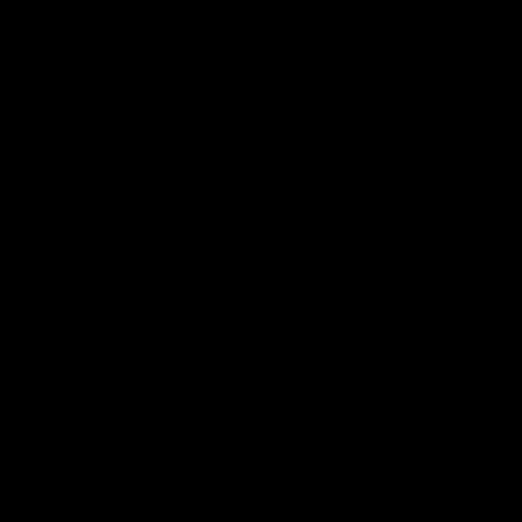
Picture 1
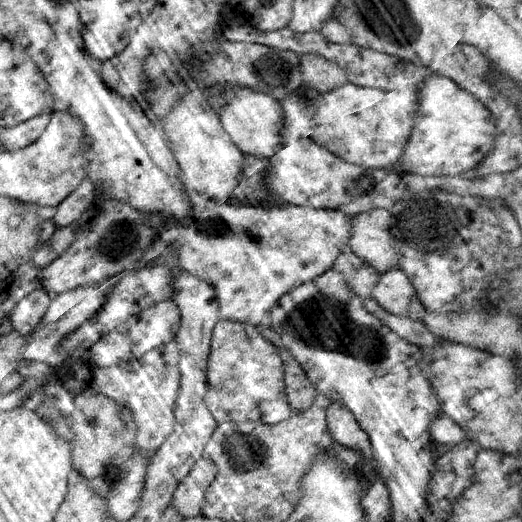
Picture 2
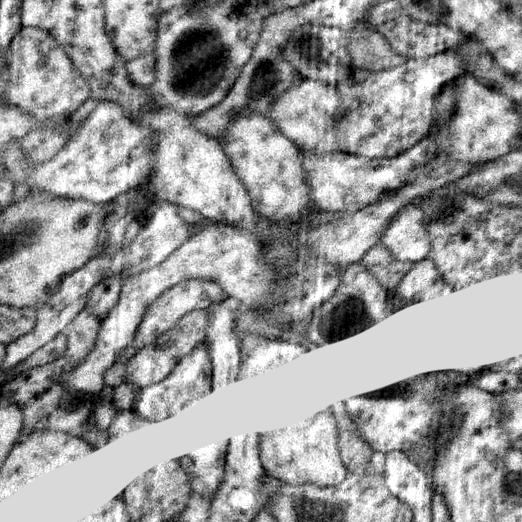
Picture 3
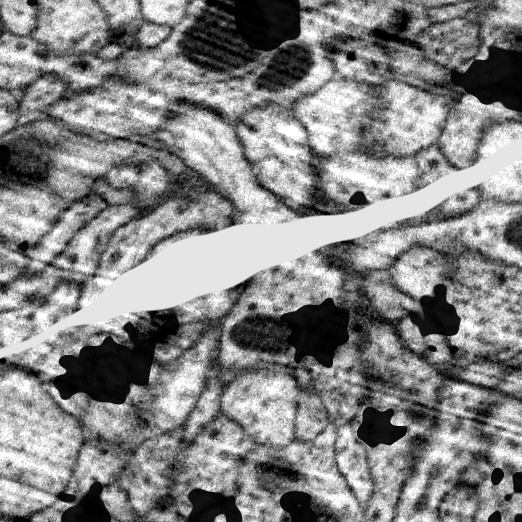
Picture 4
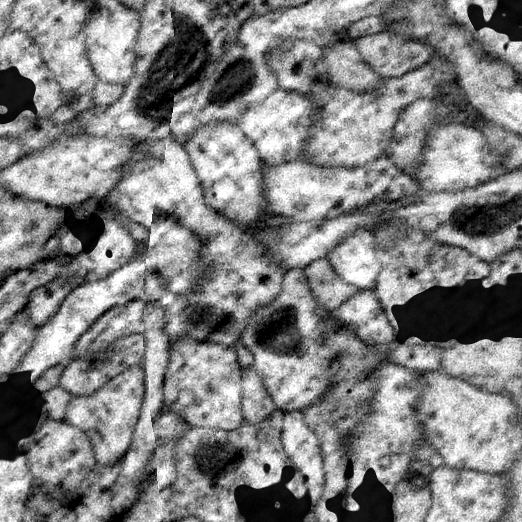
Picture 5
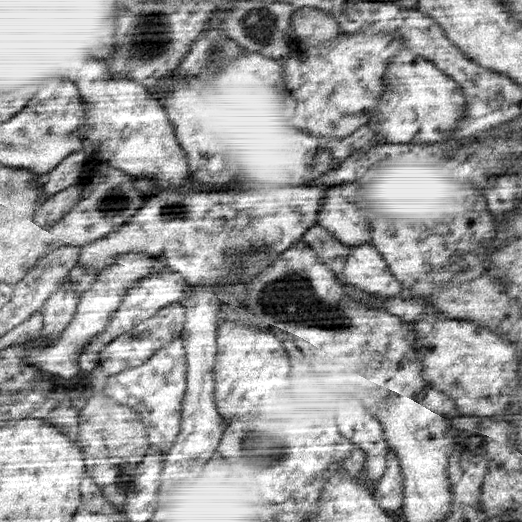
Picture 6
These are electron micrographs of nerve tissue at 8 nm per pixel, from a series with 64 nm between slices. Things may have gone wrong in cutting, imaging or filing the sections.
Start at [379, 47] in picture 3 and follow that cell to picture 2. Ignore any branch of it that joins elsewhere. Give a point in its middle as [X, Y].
[320, 74]

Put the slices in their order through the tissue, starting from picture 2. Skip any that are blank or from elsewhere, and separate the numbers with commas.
2, 6, 3, 5, 4

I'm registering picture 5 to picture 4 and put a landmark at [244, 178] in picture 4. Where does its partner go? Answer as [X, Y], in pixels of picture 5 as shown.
[200, 205]

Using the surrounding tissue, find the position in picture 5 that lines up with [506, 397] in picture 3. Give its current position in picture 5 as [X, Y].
[414, 373]

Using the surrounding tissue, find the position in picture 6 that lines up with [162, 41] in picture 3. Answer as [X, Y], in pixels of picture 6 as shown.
[118, 16]

